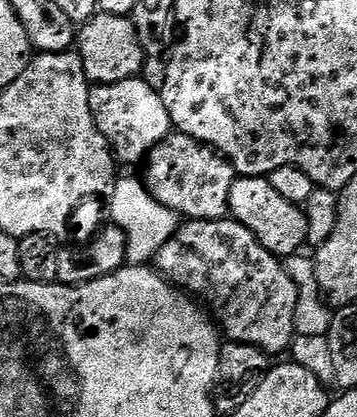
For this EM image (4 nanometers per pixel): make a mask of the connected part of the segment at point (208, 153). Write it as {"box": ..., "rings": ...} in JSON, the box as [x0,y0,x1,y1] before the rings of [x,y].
{"box":[141,133,237,220],"rings":[[[172,133],[148,153],[146,167],[147,172],[142,172],[141,178],[147,185],[147,192],[184,220],[228,218],[231,210],[229,193],[235,184],[237,172],[219,152],[198,143],[193,137]]]}

